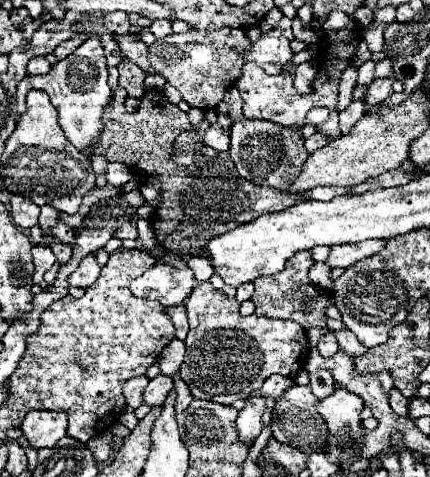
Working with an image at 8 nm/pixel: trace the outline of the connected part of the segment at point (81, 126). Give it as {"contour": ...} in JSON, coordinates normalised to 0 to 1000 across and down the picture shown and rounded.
{"contour":[[[226,75],[202,80],[170,113],[160,113],[151,126],[137,126],[109,155],[72,159],[58,168],[63,176],[40,176],[40,205],[63,201],[63,193],[77,184],[109,193],[119,218],[133,226],[137,264],[147,268],[151,289],[188,319],[202,319],[212,306],[226,302],[226,285],[240,277],[240,235],[258,218],[258,184],[249,176],[249,130]]]}

